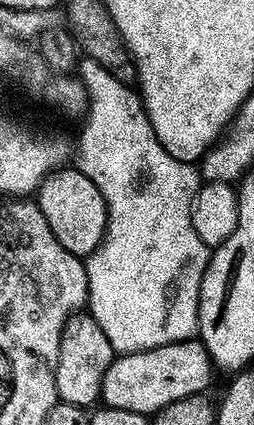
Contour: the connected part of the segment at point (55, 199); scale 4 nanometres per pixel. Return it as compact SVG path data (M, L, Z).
M60 167L43 179L37 189L37 203L45 214L54 236L70 253L80 258L92 254L103 238L107 225L107 207L101 190L93 186L78 167Z

